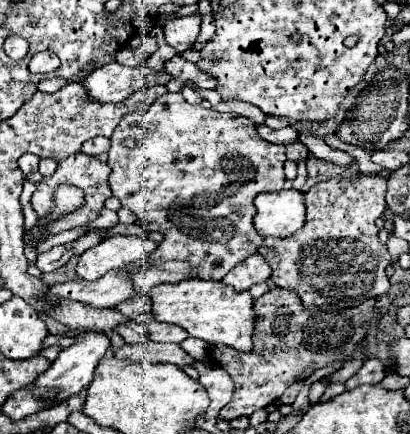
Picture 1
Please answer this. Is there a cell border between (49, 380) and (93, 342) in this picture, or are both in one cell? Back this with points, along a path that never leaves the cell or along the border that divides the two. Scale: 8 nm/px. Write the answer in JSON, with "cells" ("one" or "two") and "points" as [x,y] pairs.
{"cells":"one","points":[[49,379]]}

